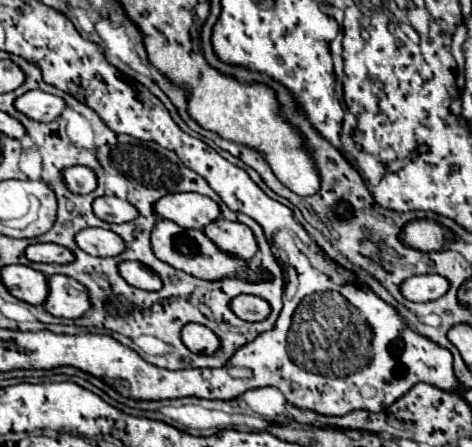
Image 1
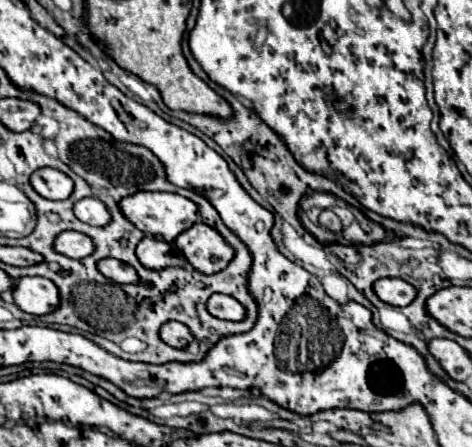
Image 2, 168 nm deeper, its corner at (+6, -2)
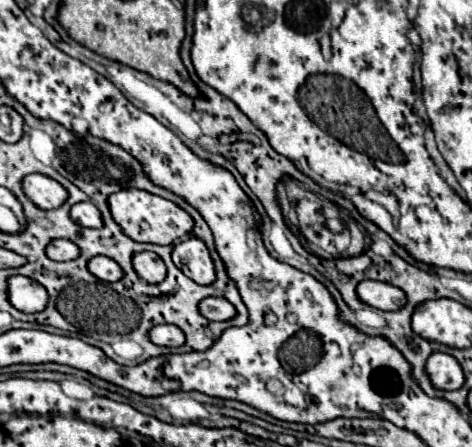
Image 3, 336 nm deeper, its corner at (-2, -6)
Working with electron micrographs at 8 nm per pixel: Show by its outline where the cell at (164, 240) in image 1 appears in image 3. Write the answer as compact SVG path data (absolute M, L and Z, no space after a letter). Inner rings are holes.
M140 252L132 258L138 276L150 284L158 284L166 278L166 264L156 252Z

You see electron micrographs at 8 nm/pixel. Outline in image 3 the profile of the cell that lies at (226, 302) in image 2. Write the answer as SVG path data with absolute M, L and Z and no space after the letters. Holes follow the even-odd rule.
M204 298L204 300L200 302L200 312L202 312L202 316L206 316L208 320L216 320L216 322L230 320L230 318L236 316L234 304L230 304L230 302L224 300L224 298Z

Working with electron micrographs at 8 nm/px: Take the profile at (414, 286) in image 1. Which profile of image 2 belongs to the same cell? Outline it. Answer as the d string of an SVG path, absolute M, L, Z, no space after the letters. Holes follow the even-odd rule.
M380 278L372 290L382 302L390 306L408 306L416 298L416 288L412 288L402 278Z

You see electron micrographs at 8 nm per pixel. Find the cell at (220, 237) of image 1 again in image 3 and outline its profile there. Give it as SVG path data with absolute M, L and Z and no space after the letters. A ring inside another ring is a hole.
M186 236L180 240L172 250L174 264L194 282L198 284L212 284L216 280L216 268L206 244L196 236ZM186 258L188 262L180 262Z

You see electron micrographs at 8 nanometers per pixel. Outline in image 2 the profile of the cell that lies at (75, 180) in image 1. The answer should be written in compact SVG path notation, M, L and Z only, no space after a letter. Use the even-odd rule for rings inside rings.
M38 168L30 176L30 184L46 200L66 200L74 190L74 182L54 168Z

